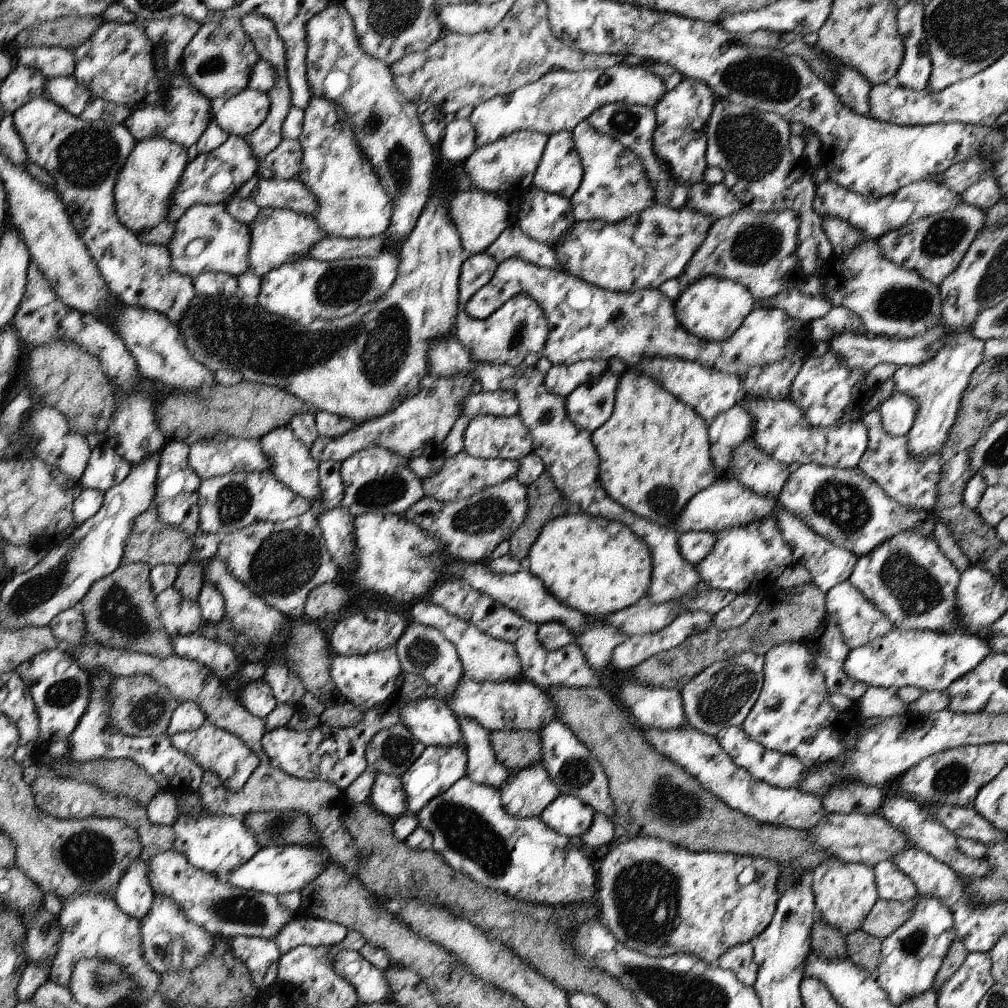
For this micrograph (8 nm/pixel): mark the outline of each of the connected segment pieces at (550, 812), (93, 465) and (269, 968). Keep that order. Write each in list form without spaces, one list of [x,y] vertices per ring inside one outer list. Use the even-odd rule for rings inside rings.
[[[558,795],[542,812],[540,820],[568,839],[582,836],[594,820],[595,810],[575,796]]]
[[[96,446],[91,450],[81,482],[86,489],[97,489],[104,494],[108,489],[120,484],[128,476],[130,469],[130,464],[120,458],[112,448]]]
[[[234,936],[226,938],[226,942],[234,956],[245,961],[257,988],[264,990],[277,982],[281,954],[275,938]]]

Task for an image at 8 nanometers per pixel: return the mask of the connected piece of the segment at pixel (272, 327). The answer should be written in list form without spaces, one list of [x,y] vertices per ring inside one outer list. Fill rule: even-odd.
[[[443,178],[440,181],[443,188],[430,194],[410,236],[397,249],[398,276],[384,296],[342,318],[316,319],[305,326],[298,321],[270,314],[258,304],[250,306],[240,296],[226,298],[197,294],[190,310],[184,314],[184,320],[178,322],[190,356],[201,361],[211,373],[216,370],[240,372],[243,380],[286,389],[286,392],[293,393],[308,404],[314,404],[318,410],[334,413],[357,425],[388,414],[406,398],[424,390],[420,383],[425,376],[430,376],[426,350],[434,344],[434,340],[455,334],[459,278],[466,259],[458,230],[448,214],[448,202],[444,200],[444,196],[451,196],[451,193]]]

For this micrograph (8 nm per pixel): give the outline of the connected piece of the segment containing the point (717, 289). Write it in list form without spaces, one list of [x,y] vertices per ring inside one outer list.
[[[704,276],[683,289],[674,308],[678,322],[686,332],[708,342],[724,342],[742,326],[742,321],[754,310],[755,304],[754,296],[742,283],[720,276]]]

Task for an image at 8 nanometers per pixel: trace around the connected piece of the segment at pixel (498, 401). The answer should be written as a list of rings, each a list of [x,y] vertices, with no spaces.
[[[512,390],[472,393],[462,400],[462,414],[476,416],[477,414],[492,414],[492,416],[512,416],[519,412],[518,398]]]

